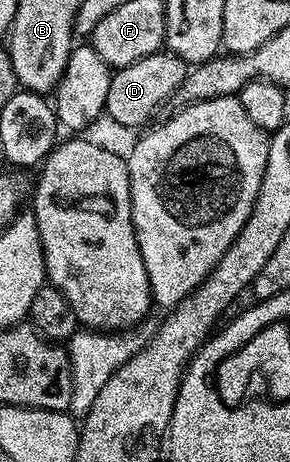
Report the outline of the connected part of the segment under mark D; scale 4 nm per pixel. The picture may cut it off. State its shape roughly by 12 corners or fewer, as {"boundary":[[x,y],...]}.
{"boundary":[[159,52],[111,73],[105,117],[145,127],[187,63]]}

